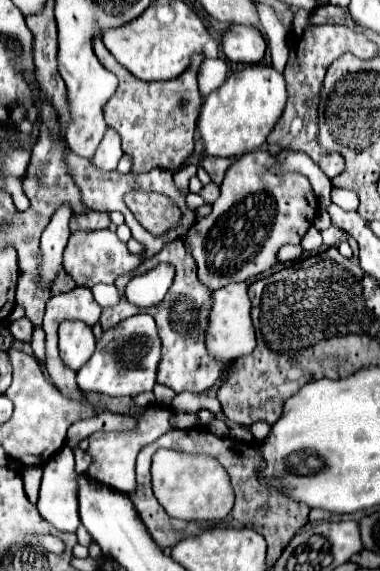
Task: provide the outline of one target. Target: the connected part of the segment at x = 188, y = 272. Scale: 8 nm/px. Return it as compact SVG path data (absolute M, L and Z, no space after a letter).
M174 239L172 243L166 243L158 255L144 261L136 271L148 271L156 263L164 263L164 261L174 265L176 277L174 277L174 285L170 287L170 291L162 303L158 303L156 307L148 307L148 309L136 309L122 297L116 307L106 307L102 311L100 323L102 323L102 329L108 329L112 325L118 325L126 317L132 317L138 311L152 315L158 325L160 339L162 339L162 361L158 367L156 381L160 385L172 387L176 393L182 393L182 391L202 393L220 383L224 367L226 367L224 361L218 361L206 349L206 329L208 329L208 319L210 319L210 311L212 311L212 291L208 291L200 283L200 279L196 275L196 263L194 263L192 255L188 255L188 251L184 251L182 239Z

